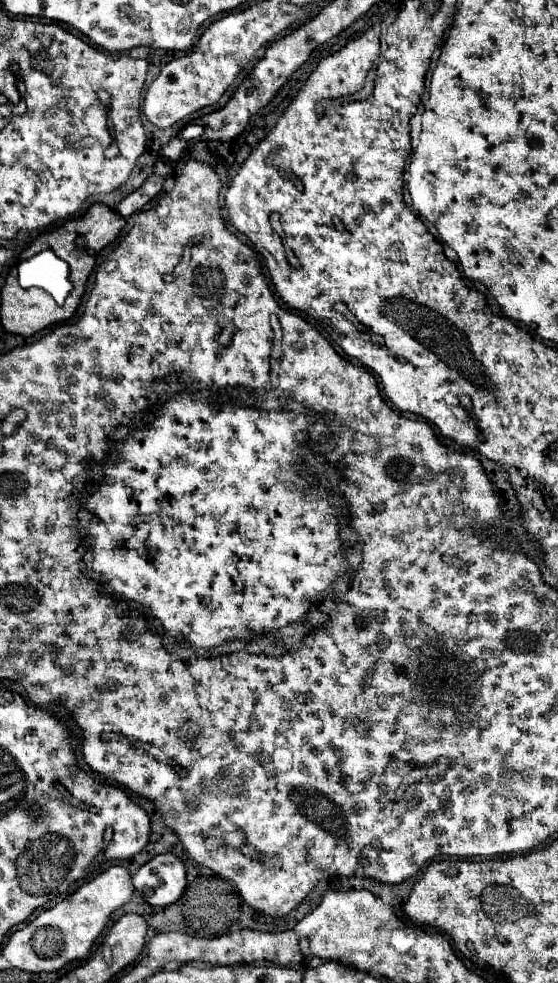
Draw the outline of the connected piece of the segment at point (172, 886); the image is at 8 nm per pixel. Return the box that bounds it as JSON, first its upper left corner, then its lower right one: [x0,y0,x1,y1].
[132,853,186,907]

